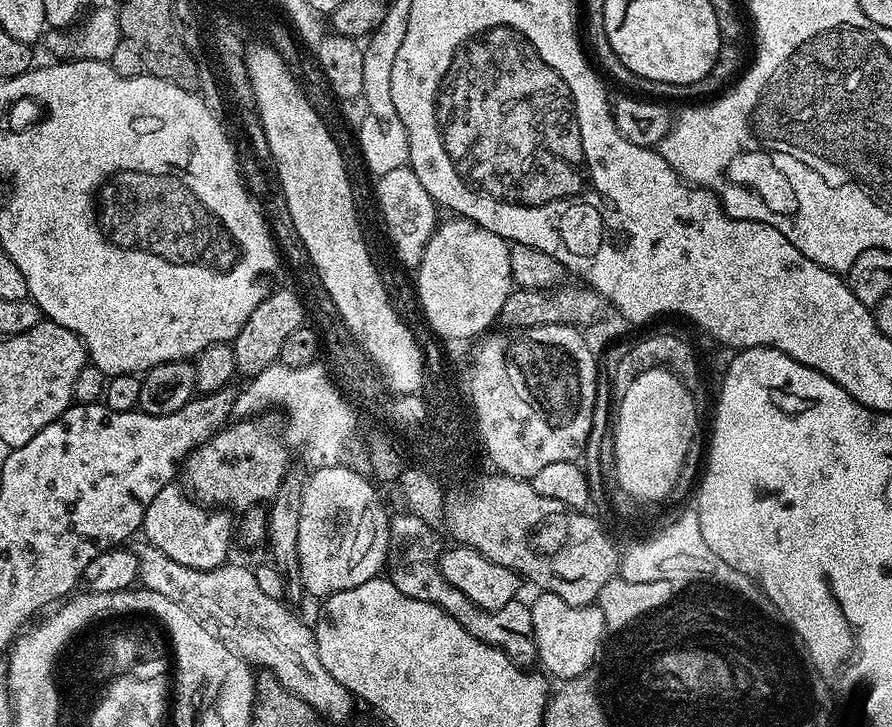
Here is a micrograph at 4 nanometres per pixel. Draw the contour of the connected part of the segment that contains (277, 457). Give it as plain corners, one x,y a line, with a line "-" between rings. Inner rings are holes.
256,418
237,419
188,455
182,464
182,484
191,499
198,504
231,510
236,514
275,500
290,471
290,448
279,435
276,437
270,425
259,422
-
260,464
268,464
268,469
260,468

